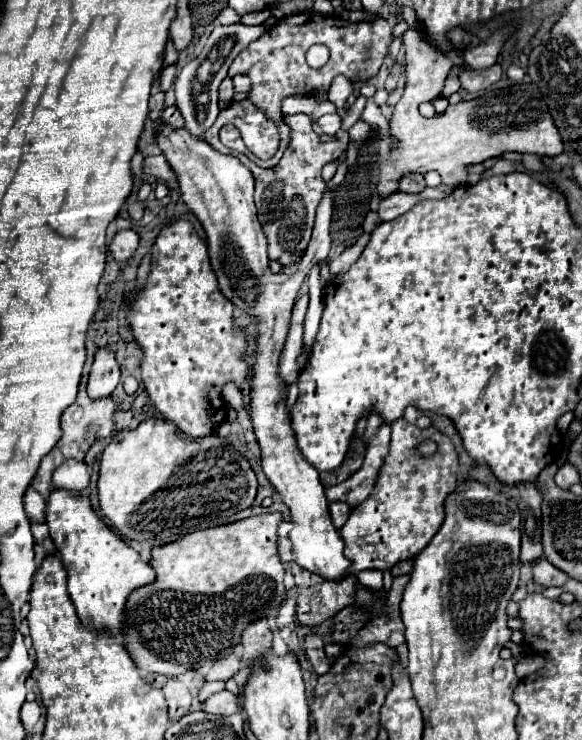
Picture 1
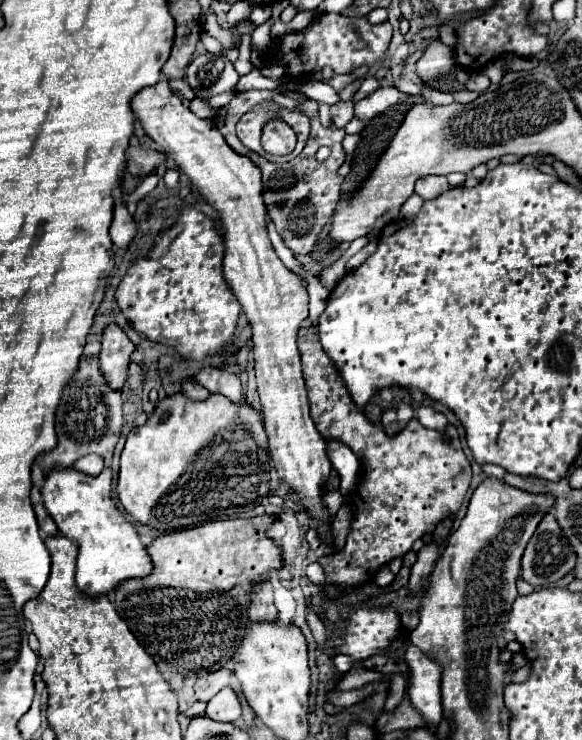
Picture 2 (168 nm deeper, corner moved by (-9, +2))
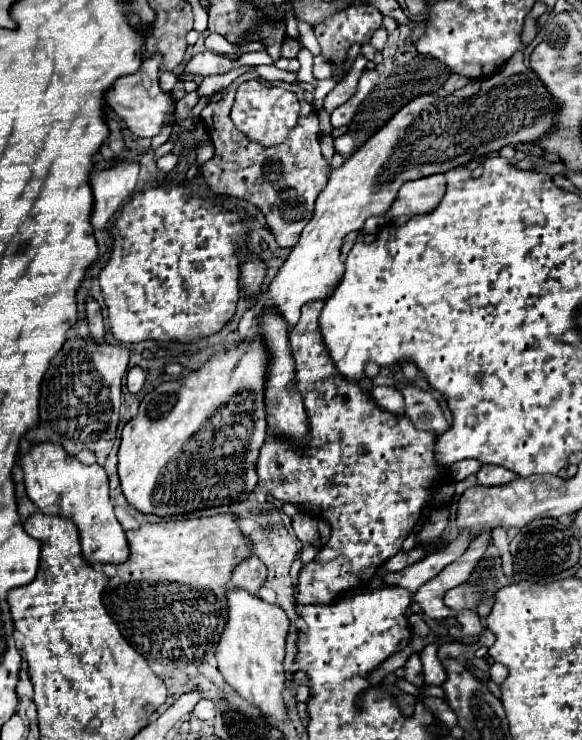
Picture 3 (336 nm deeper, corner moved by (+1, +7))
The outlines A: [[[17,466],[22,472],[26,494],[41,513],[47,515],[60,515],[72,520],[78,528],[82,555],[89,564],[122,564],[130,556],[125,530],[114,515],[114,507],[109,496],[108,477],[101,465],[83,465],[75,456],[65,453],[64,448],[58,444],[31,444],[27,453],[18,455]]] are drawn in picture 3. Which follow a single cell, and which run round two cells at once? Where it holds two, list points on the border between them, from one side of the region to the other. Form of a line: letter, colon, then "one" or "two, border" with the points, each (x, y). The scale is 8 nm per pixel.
A: one

